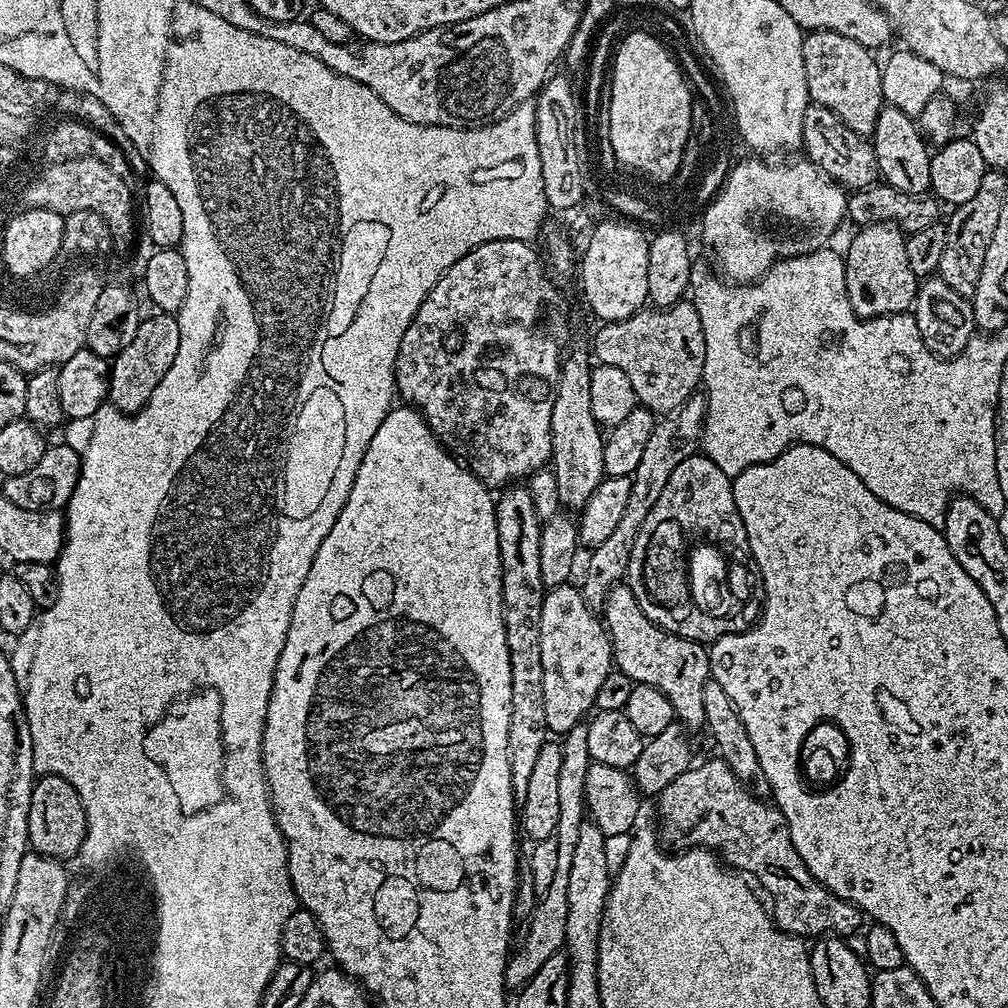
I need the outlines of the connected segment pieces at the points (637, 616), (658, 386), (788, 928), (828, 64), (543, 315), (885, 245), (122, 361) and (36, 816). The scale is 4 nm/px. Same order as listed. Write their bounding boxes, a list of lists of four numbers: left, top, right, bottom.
[[602,582,710,729],[591,302,706,414],[658,758,861,938],[804,30,884,137],[396,240,568,490],[844,224,918,320],[108,314,178,413],[28,776,86,862]]

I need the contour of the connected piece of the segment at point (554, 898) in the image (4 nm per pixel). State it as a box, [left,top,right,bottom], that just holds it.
[504,840,578,989]

